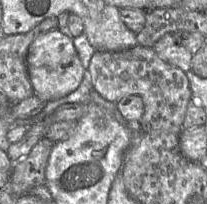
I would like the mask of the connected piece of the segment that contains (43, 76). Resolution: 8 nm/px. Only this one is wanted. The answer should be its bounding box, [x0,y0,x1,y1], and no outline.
[26,29,85,102]

